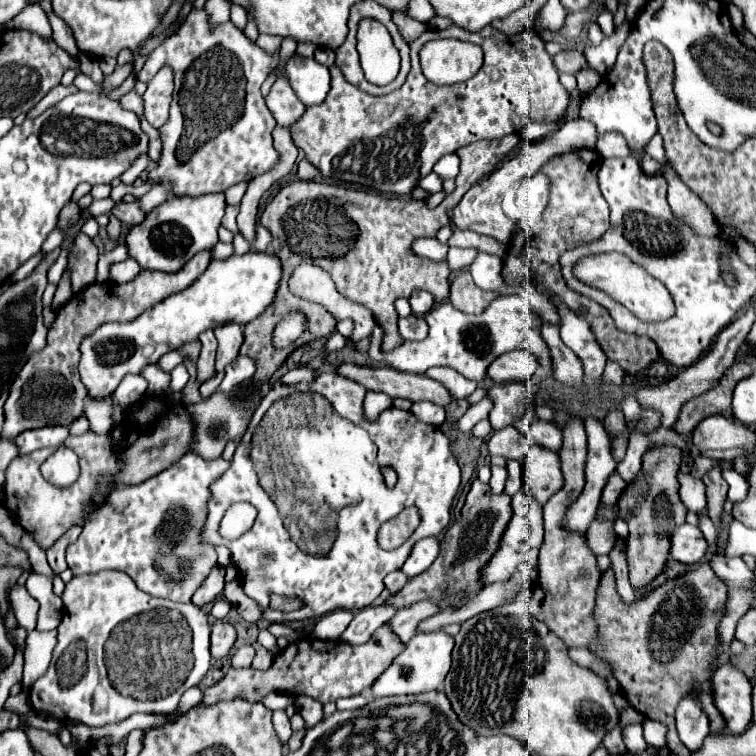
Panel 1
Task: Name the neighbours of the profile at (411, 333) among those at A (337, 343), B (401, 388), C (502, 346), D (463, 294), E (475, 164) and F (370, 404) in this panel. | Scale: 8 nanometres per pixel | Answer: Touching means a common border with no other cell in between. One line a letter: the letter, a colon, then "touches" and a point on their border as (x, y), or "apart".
A: apart
B: apart
C: touches (426, 334)
D: apart
E: touches (397, 330)
F: apart

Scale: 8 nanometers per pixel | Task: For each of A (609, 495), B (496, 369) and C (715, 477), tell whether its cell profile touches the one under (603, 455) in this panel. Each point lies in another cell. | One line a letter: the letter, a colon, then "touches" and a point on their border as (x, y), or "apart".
A: touches (604, 487)
B: apart
C: apart

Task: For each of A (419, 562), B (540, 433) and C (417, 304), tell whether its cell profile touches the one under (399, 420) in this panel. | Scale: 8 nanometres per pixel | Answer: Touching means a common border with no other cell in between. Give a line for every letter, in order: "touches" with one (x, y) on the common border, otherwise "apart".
A: touches (414, 545)
B: apart
C: apart

